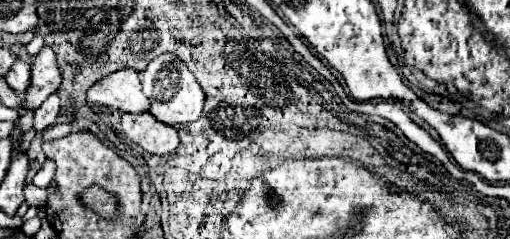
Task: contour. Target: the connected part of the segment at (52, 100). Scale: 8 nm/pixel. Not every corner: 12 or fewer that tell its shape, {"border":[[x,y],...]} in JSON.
{"border":[[52,93],[34,113],[34,129],[44,131],[60,115],[60,95]]}

